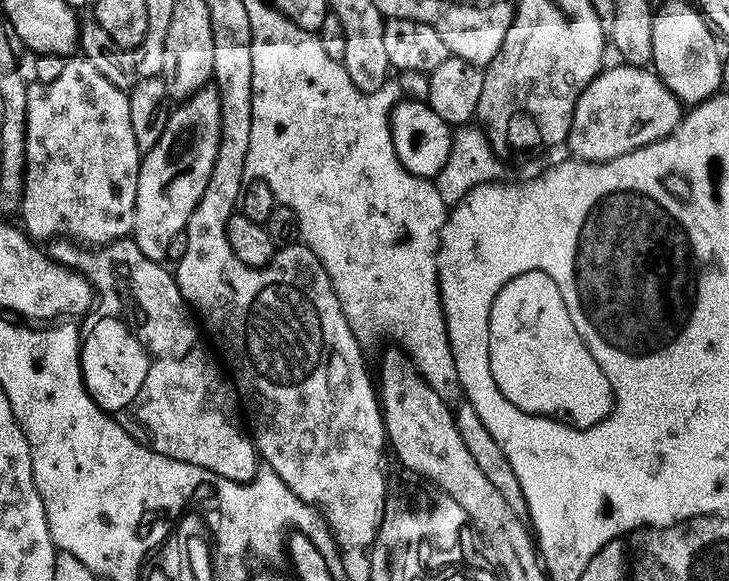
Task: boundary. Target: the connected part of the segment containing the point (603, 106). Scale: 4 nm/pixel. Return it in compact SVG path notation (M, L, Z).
M615 72L605 76L580 100L580 112L576 112L576 132L572 132L572 148L588 160L608 160L608 156L620 156L620 152L637 152L672 135L680 123L676 120L676 104L664 96L664 88L656 84L651 76L640 76L638 72Z

